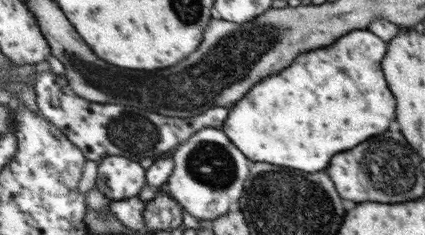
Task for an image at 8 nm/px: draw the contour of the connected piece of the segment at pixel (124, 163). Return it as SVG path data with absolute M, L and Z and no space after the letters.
M107 156L98 167L97 188L111 200L135 197L148 183L145 167L123 156Z

